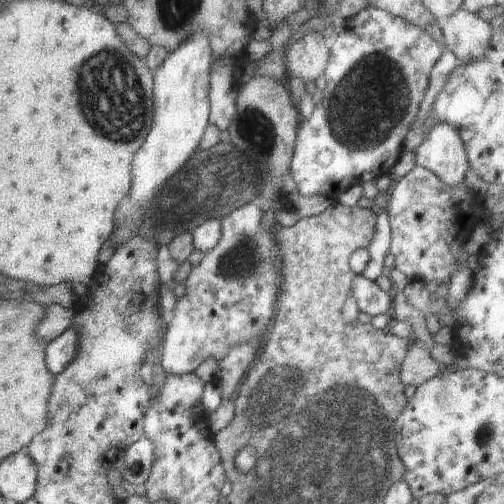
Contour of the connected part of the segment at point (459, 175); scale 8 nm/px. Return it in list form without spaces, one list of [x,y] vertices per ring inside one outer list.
[[[446,122],[428,125],[424,140],[413,150],[416,166],[432,170],[448,186],[458,186],[468,172],[468,156],[456,128]]]

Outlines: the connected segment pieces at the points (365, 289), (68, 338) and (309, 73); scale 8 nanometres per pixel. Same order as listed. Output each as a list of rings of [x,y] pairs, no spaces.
[[[363,274],[354,278],[351,295],[358,304],[359,312],[366,312],[372,317],[388,312],[394,299],[393,293],[382,290],[375,281],[364,278]]]
[[[71,326],[47,344],[46,366],[53,375],[61,373],[76,358],[78,337],[79,332]]]
[[[319,32],[304,34],[287,48],[287,75],[302,78],[306,83],[316,82],[319,77],[325,76],[330,58],[329,47],[329,43]]]

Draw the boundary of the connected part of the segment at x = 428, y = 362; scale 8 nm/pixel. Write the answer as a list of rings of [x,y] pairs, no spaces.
[[[413,340],[402,363],[400,380],[405,387],[417,387],[440,374],[442,370],[439,362],[430,356],[427,347]]]

